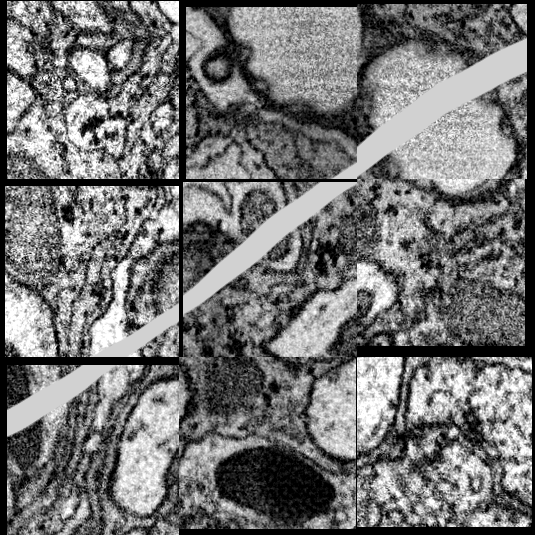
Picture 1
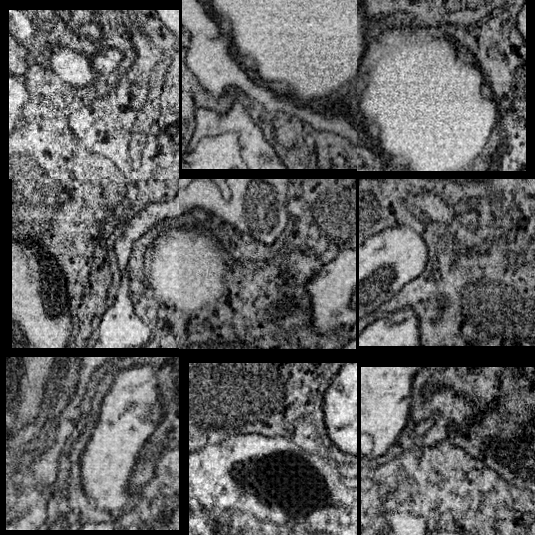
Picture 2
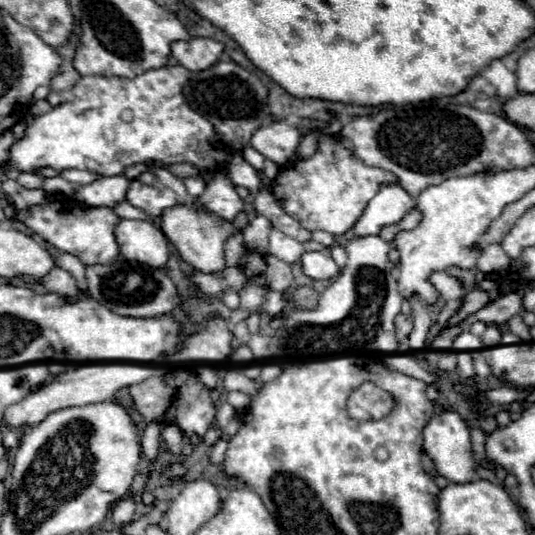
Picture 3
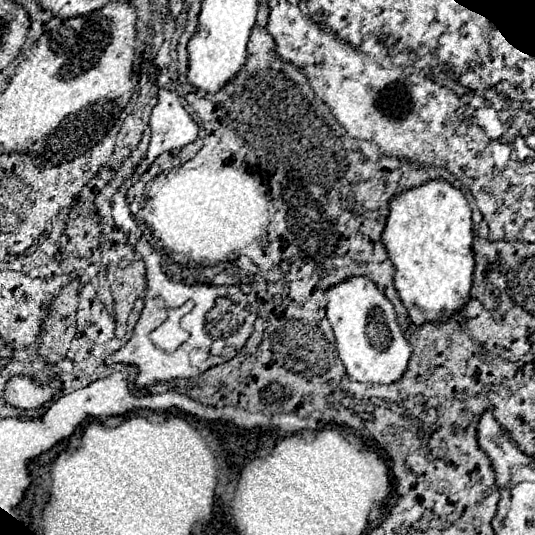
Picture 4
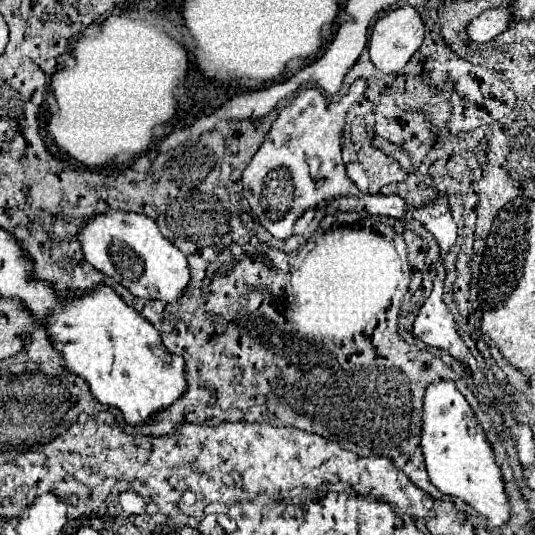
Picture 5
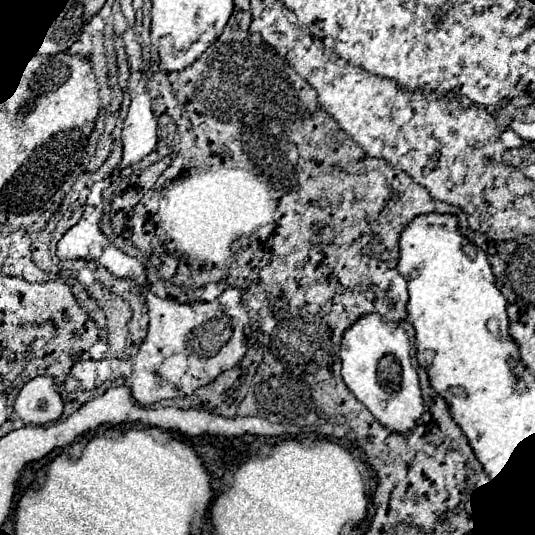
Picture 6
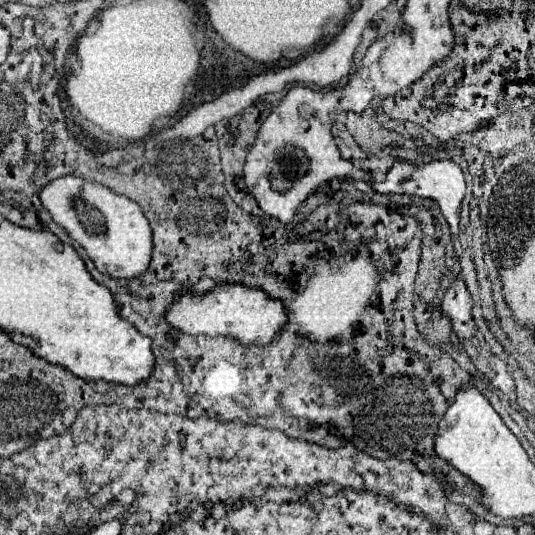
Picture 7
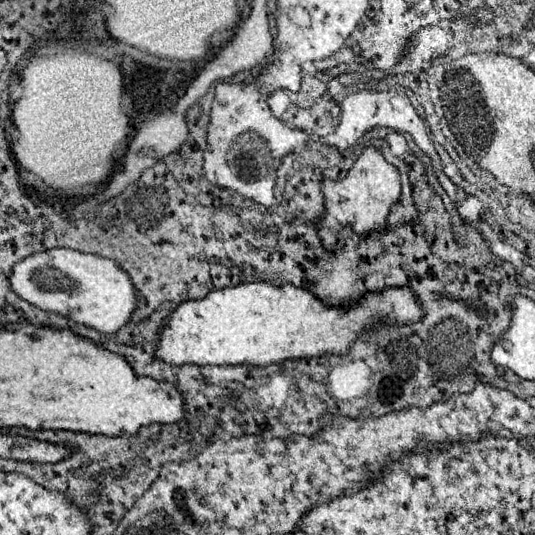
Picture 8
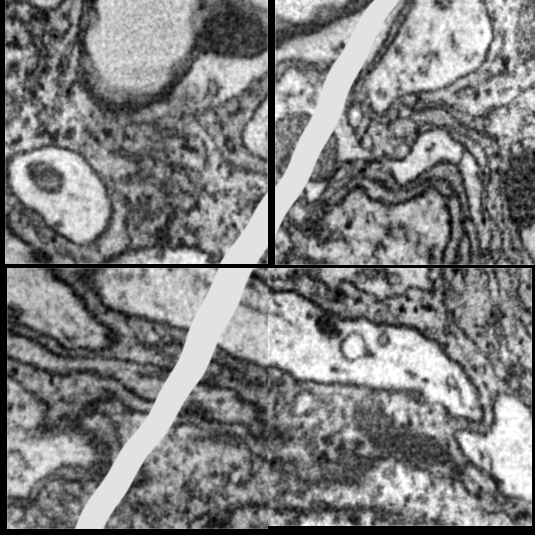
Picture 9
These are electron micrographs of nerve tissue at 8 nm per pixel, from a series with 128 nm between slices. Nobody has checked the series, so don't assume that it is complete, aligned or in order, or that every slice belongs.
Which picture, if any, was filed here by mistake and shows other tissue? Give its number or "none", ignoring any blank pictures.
3

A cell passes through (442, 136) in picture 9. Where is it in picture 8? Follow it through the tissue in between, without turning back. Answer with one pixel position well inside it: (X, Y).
(363, 112)

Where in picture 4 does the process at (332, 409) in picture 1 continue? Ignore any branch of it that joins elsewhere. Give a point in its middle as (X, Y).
(427, 236)

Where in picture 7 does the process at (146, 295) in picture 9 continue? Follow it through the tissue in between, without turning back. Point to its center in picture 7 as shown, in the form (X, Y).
(249, 315)

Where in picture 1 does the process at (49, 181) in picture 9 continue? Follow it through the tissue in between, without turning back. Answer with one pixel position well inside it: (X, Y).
(333, 328)

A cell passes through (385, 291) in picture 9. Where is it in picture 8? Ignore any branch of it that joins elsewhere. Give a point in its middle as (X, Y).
(364, 199)

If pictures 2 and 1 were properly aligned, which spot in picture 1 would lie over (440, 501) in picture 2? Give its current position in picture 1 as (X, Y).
(439, 493)

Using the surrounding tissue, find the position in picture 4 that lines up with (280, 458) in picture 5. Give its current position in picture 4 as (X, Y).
(364, 103)

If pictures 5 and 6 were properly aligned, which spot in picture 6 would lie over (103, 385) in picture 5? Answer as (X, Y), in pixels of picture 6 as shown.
(469, 252)

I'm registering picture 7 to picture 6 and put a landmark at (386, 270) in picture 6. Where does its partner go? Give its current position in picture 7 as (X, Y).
(165, 327)

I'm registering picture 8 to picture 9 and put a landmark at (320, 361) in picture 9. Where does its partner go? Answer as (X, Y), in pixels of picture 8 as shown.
(342, 339)

